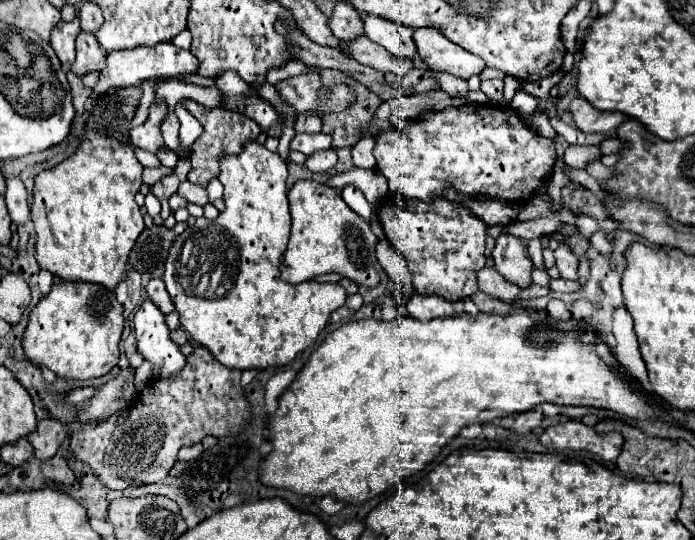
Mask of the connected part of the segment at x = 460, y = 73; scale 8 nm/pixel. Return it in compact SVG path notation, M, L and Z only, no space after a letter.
M436 28L414 30L414 40L418 46L418 56L430 70L442 70L458 78L470 78L484 70L484 60L466 52L464 48L452 44Z

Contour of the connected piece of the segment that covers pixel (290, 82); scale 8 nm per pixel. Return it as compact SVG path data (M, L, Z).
M320 70L300 74L300 76L294 76L294 78L288 78L288 80L282 80L276 84L282 98L294 106L296 114L302 114L302 112L316 112L318 114L320 112L320 108L318 108L320 86L322 86Z

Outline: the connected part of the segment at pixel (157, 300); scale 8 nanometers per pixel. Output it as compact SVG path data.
M152 278L152 280L148 282L146 294L148 294L150 300L154 300L154 304L156 304L164 314L174 312L174 304L172 304L172 300L170 300L166 288L164 288L164 282L162 282L160 278Z

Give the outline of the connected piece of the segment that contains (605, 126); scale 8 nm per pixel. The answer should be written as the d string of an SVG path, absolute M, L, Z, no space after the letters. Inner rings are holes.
M584 98L572 100L570 112L574 116L576 126L582 132L612 132L626 120L626 116L622 112L596 110Z

